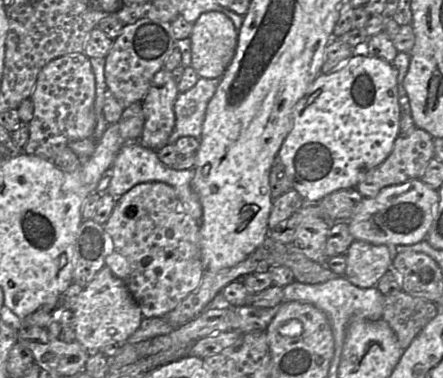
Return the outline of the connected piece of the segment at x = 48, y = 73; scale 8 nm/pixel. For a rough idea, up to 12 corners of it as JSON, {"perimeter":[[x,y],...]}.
{"perimeter":[[85,53],[52,60],[30,99],[24,152],[53,161],[93,135],[95,75]]}

